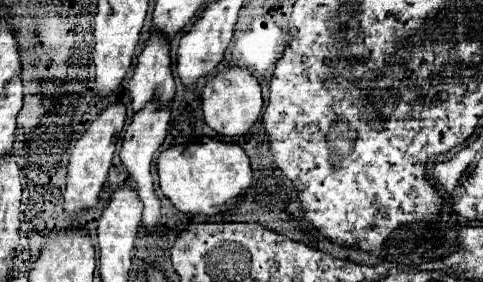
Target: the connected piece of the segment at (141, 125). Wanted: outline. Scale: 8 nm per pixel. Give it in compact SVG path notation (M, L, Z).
M147 104L141 112L133 116L133 122L129 124L125 136L123 136L123 146L119 152L119 158L123 166L127 168L129 176L135 180L135 190L143 202L143 226L147 230L155 230L159 220L161 220L161 200L155 196L153 190L153 178L151 178L151 162L155 160L165 134L167 134L167 124L169 124L169 108L157 108L155 104Z

